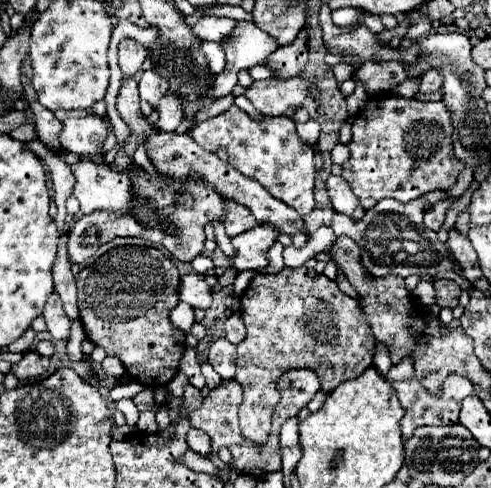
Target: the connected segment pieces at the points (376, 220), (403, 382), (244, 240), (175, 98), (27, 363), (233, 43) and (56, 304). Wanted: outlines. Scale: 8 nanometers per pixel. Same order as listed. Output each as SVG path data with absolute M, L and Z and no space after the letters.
M387 198L377 206L373 206L371 210L367 210L359 222L347 218L347 214L335 212L331 220L331 228L335 230L335 236L349 236L359 244L361 260L371 276L395 274L407 278L411 274L435 276L439 272L451 272L453 270L451 252L443 242L439 242L437 232L427 230L427 226L423 224L425 210L421 206L425 206L421 198L409 204Z
M405 358L403 362L391 366L391 370L385 374L385 378L389 380L389 384L395 388L397 396L399 396L399 402L401 406L405 408L405 416L401 420L401 430L403 430L403 442L411 438L413 430L417 426L423 426L423 424L435 424L435 426L441 426L441 424L455 424L457 418L459 418L459 410L461 410L461 402L473 392L473 384L463 378L463 376L449 376L443 384L443 390L441 390L441 396L431 396L419 382L417 378L413 376L413 360L411 358Z
M257 226L251 228L239 236L233 238L235 256L229 258L229 264L233 268L241 270L259 270L267 266L267 250L277 240L279 232L273 226Z
M171 90L159 100L159 106L157 106L157 112L159 112L159 122L155 124L157 128L165 130L165 132L173 132L181 118L183 118L183 100L179 98L179 94L173 94Z
M27 352L23 356L21 362L13 364L13 374L23 382L23 380L31 380L31 378L39 378L43 372L47 372L49 368L49 358L41 356L37 352Z
M239 20L235 24L231 40L225 46L227 70L239 72L255 64L263 64L273 50L277 50L275 38L271 38L265 30L259 30L255 22Z
M53 292L53 294L47 298L43 316L45 316L45 320L47 320L47 330L49 330L49 334L51 334L54 339L68 339L69 334L71 334L71 318L65 314L63 304L61 304L61 298L59 298L57 292Z

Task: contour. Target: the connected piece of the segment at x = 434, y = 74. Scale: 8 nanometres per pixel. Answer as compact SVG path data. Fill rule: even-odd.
M427 70L427 74L423 74L421 78L421 88L419 94L415 94L414 98L421 101L440 101L442 93L439 90L443 86L443 74L439 74L439 70Z

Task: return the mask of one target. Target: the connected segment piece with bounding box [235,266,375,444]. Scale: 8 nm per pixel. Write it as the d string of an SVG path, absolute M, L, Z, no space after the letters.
M305 266L301 268L283 268L279 274L257 274L241 294L241 318L247 328L247 336L237 344L237 376L235 380L243 386L243 402L239 406L239 428L241 434L257 444L265 444L271 434L273 412L280 400L277 392L277 380L287 368L309 368L317 374L321 382L321 392L337 388L343 380L355 378L365 368L371 366L375 354L375 342L369 332L367 322L363 320L357 300L343 294L337 284L329 278L319 276L315 270Z

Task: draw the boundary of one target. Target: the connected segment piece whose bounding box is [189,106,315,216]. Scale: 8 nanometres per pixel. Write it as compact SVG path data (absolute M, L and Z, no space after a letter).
M231 106L219 116L203 120L189 134L207 152L217 152L219 146L225 146L229 150L229 164L235 166L235 170L257 180L271 196L295 208L301 216L315 206L315 150L297 136L295 122L291 118L265 116L263 120L253 120L241 108Z

